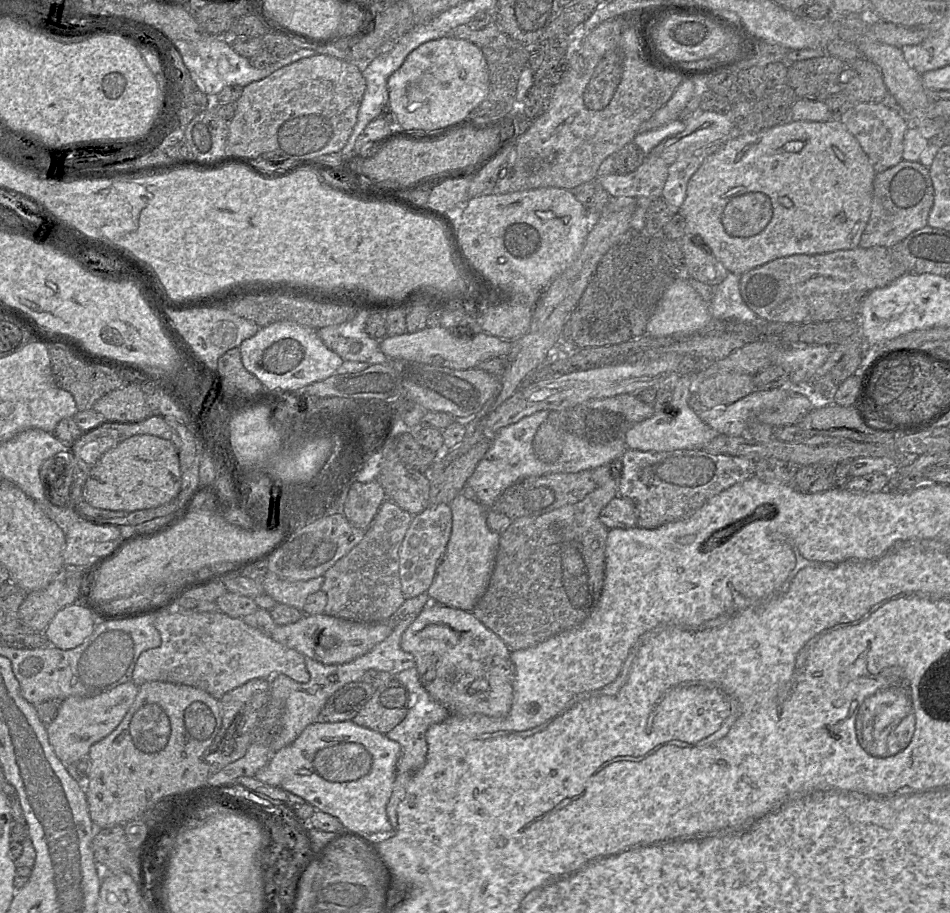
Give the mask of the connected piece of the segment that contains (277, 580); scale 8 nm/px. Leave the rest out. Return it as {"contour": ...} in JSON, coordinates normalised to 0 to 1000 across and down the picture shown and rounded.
{"contour":[[[283,625],[275,635],[279,651],[292,660],[309,665],[315,669],[319,668],[323,654],[338,646],[340,639],[340,631],[324,636],[306,637]]]}

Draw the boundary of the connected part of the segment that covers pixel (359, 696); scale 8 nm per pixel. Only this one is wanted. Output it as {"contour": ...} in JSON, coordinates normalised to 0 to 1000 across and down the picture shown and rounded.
{"contour":[[[368,747],[356,755],[343,769],[336,789],[362,791],[371,789],[389,767],[396,755],[392,749]]]}

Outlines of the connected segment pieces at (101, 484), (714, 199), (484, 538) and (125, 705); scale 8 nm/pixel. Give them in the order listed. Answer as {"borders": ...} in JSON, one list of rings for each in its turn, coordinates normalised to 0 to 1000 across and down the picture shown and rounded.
{"borders":[[[[140,476],[111,495],[95,517],[87,536],[88,547],[98,555],[143,560],[174,552],[191,535],[192,518],[183,487],[161,476]]],[[[883,130],[869,134],[826,133],[815,139],[789,147],[771,147],[759,161],[747,170],[739,172],[739,179],[723,202],[722,216],[712,233],[712,241],[720,243],[720,252],[735,262],[739,271],[744,271],[749,279],[762,290],[766,298],[781,301],[813,285],[833,279],[860,279],[882,274],[894,274],[904,269],[906,257],[917,234],[919,199],[922,188],[916,174],[902,152],[886,137]]],[[[484,539],[474,551],[476,581],[465,616],[449,650],[456,659],[488,669],[497,669],[511,651],[525,600],[526,586],[513,576],[514,558]]],[[[135,746],[98,763],[68,765],[58,788],[48,795],[51,811],[59,828],[69,838],[79,837],[92,828],[98,815],[111,808],[126,793],[141,769],[145,755],[146,751]]]]}

